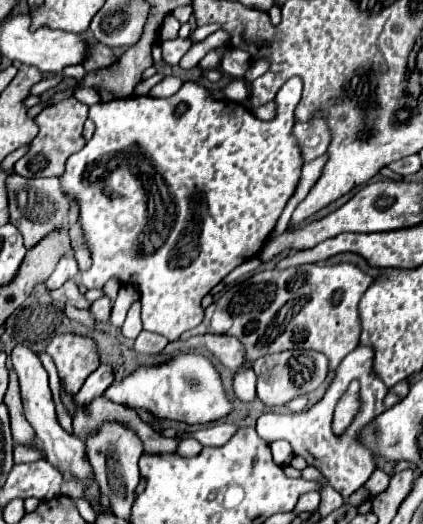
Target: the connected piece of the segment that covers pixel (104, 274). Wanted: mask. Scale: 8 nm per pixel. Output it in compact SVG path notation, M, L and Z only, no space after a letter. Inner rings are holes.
M289 78L281 90L275 96L275 118L273 120L259 120L253 112L249 112L243 104L235 104L229 100L219 100L211 94L209 88L205 88L199 82L183 82L181 90L169 98L153 98L153 96L129 96L129 98L115 98L111 102L103 102L103 104L95 104L89 108L89 118L93 120L95 134L93 138L85 144L83 150L79 150L77 154L69 156L67 164L65 164L65 172L59 178L61 180L61 190L67 194L67 198L71 198L71 204L77 202L79 206L79 226L83 230L83 238L85 244L89 246L91 252L91 268L79 272L77 276L77 286L85 286L87 290L91 288L101 288L103 284L107 284L109 280L117 280L119 284L127 284L127 286L137 286L140 294L141 319L143 328L149 332L157 332L161 336L165 336L167 340L177 340L185 330L195 328L201 320L203 320L203 308L201 308L201 298L205 294L209 294L209 290L213 286L217 286L225 274L229 274L235 266L243 264L245 260L249 260L251 256L255 256L261 246L263 240L269 236L269 232L273 230L273 226L277 224L279 214L283 212L287 200L291 198L291 194L295 192L297 180L299 180L299 172L301 172L301 154L297 148L297 142L291 134L291 128L295 124L293 120L293 110L301 98L301 90L303 90L303 82L301 78ZM179 102L187 102L189 110L181 116L175 118L175 106Z

